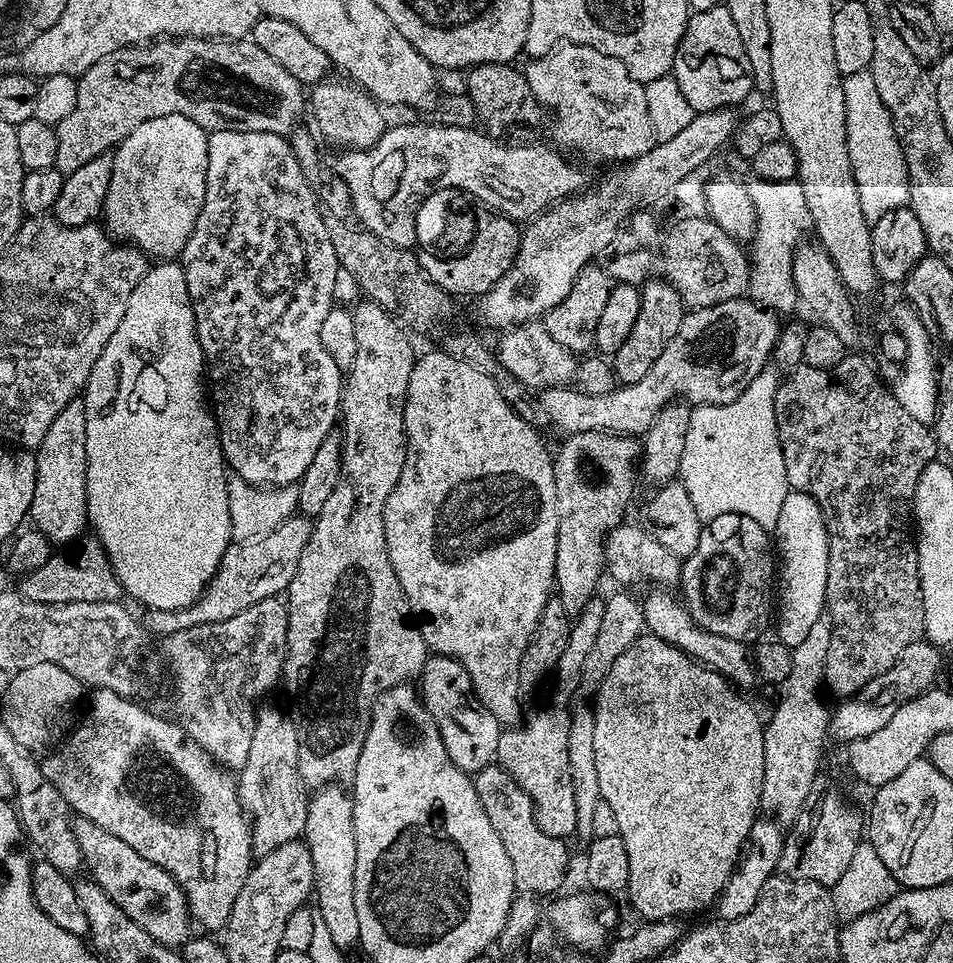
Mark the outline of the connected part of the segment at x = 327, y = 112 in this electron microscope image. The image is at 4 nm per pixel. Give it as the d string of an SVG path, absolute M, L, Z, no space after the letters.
M321 82L310 92L310 116L312 112L313 118L316 119L315 131L321 137L324 135L336 150L359 150L374 146L378 138L382 138L386 127L385 109L377 104L371 94L351 82L328 83Z

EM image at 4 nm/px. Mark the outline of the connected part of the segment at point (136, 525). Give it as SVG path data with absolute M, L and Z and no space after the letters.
M156 262L149 267L148 273L138 282L138 286L134 286L134 294L130 294L130 302L126 302L126 314L122 314L122 322L118 322L118 330L114 330L114 334L110 337L110 342L106 342L106 350L102 350L102 354L98 354L98 362L94 362L94 370L90 370L90 378L84 386L82 393L84 409L86 410L86 502L88 503L88 523L95 539L100 541L100 545L104 547L104 552L108 556L109 562L112 564L114 574L118 578L123 595L133 596L138 603L144 604L145 609L157 608L158 610L166 610L173 612L179 608L188 608L198 597L204 592L204 587L211 582L214 574L218 570L218 566L222 562L222 558L226 554L229 544L233 543L232 527L230 526L230 502L228 501L228 482L230 479L229 469L224 463L224 451L220 445L220 430L216 427L216 418L210 407L210 396L206 391L206 365L204 363L204 351L198 342L198 334L196 333L196 319L194 318L194 310L190 302L190 294L186 290L186 274L183 266L178 262Z

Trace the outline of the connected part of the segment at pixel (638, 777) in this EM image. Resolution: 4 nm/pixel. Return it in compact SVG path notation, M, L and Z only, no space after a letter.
M651 634L639 636L630 650L618 657L618 662L610 666L610 674L606 674L595 693L594 766L598 770L598 790L601 800L610 806L610 810L614 810L618 835L622 842L626 842L626 854L630 854L632 859L626 897L632 903L633 910L641 916L641 921L676 920L691 912L702 911L707 904L715 905L721 892L728 886L728 879L738 867L740 853L748 841L750 826L761 811L760 795L764 773L764 725L755 713L753 701L743 700L739 695L743 696L725 676L719 676L714 669L707 668L670 642L662 642L662 638Z

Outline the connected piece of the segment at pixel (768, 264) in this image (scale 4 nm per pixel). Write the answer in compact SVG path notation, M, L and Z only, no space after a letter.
M756 178L753 181L750 191L756 207L756 235L750 241L750 296L757 304L784 314L794 304L796 294L792 256L802 243L800 235L810 228L806 194L796 180L774 182Z

